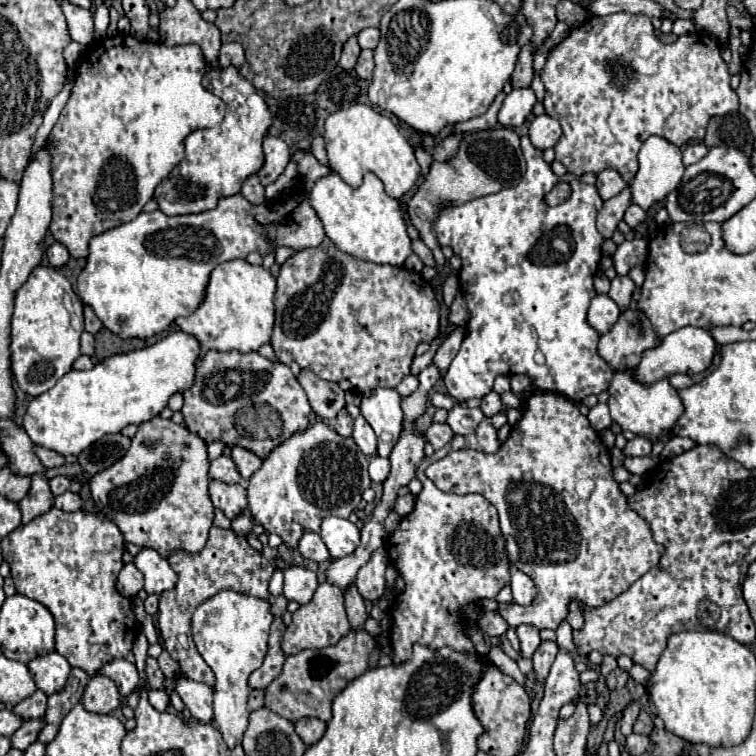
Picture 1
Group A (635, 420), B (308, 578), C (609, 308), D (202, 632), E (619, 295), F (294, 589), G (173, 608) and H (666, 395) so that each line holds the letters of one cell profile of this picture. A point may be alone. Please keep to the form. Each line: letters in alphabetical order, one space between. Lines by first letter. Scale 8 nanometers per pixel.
A H
B F
C
D
E
G

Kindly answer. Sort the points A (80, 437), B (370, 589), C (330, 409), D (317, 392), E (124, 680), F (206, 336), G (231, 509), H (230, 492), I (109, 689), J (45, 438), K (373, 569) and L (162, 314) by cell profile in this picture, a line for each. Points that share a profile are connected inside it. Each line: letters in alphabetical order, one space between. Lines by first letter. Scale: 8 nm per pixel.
A J
B K
C D
E
F
G H
I
L

